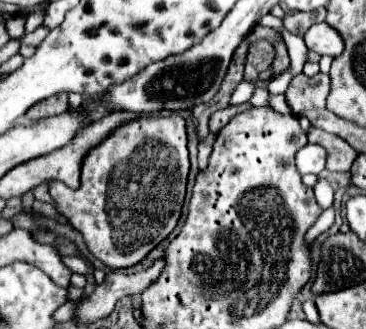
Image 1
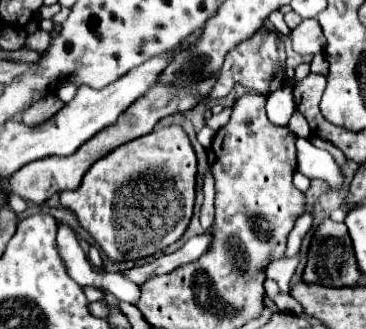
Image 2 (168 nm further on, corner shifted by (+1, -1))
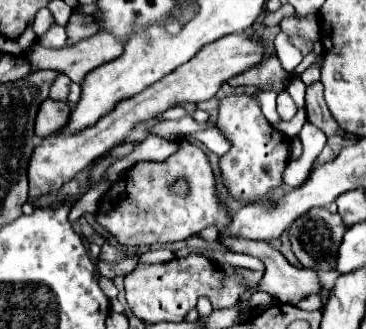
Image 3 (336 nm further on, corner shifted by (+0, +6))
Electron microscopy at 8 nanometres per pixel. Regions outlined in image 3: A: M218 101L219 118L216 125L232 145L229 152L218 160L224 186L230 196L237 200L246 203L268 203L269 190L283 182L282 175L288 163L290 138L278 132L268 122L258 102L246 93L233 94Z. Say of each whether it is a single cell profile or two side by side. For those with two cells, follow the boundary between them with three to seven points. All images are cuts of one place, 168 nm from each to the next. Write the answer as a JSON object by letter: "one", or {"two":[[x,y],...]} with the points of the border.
{"A":"one"}

